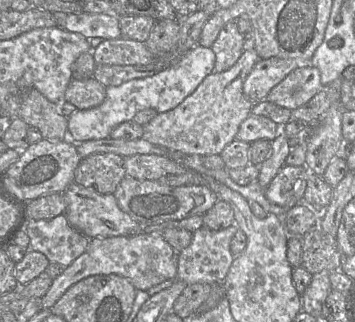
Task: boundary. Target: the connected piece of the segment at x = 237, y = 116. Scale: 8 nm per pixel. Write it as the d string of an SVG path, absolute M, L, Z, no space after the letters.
M247 46L238 61L228 70L212 72L176 108L158 113L143 126L144 140L186 154L220 155L235 140L240 125L251 114L254 104L243 94L243 83L260 60L252 46Z

